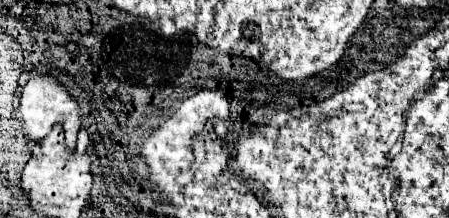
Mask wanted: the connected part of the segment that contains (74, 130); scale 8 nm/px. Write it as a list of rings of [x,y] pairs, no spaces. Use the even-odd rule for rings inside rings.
[[[34,78],[40,84],[30,84],[28,90],[28,82],[22,88],[22,96],[20,96],[20,105],[18,110],[24,116],[24,126],[26,126],[26,134],[30,142],[40,144],[54,128],[54,124],[60,124],[64,128],[64,136],[66,136],[66,146],[70,152],[76,150],[76,136],[80,130],[80,116],[78,116],[78,106],[76,102],[70,98],[70,94],[54,80],[54,78]]]

